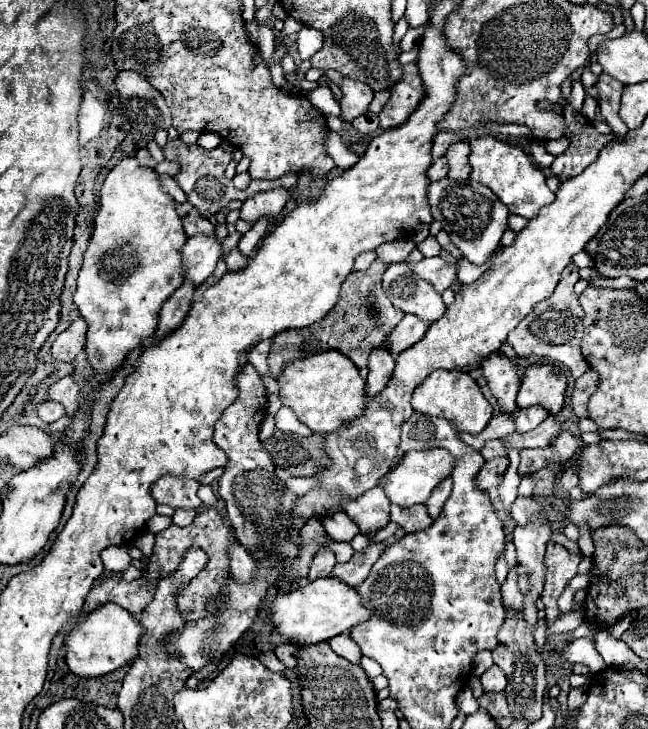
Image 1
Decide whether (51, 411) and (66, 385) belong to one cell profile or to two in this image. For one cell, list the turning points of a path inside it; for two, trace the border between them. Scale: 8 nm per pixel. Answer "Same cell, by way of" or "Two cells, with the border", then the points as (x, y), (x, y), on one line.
Two cells, with the border (48, 400), (60, 403), (64, 407), (66, 414)

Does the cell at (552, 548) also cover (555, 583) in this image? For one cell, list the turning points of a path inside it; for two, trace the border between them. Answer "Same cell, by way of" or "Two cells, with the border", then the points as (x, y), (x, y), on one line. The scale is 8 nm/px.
Same cell, by way of (565, 563)

